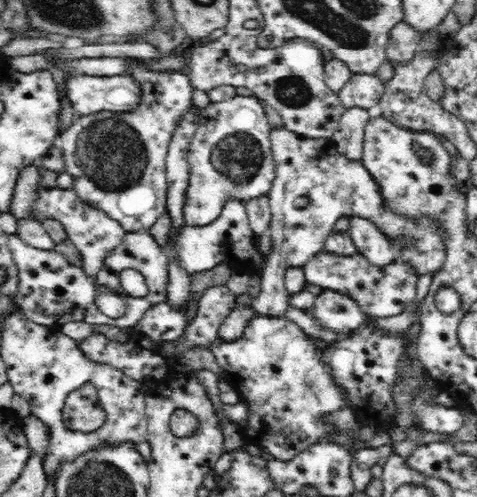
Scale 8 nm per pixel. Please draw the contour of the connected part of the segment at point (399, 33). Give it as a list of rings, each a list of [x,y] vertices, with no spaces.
[[[396,22],[390,32],[390,41],[386,49],[386,58],[393,63],[406,62],[420,50],[420,42],[423,34],[416,30],[411,24]]]

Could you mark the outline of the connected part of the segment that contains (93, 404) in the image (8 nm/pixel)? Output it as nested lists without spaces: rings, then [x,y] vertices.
[[[92,382],[68,393],[63,408],[63,419],[70,430],[89,433],[105,423],[106,413],[98,402],[97,390]]]

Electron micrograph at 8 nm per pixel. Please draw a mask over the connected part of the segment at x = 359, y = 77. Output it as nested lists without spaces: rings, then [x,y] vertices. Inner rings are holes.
[[[356,74],[337,93],[344,108],[359,106],[376,113],[380,97],[384,94],[385,83],[378,74]]]

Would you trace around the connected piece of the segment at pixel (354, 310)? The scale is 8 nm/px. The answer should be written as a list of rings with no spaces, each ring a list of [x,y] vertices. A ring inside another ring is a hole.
[[[330,289],[322,290],[309,312],[320,326],[334,334],[348,334],[356,330],[366,318],[353,299]]]

